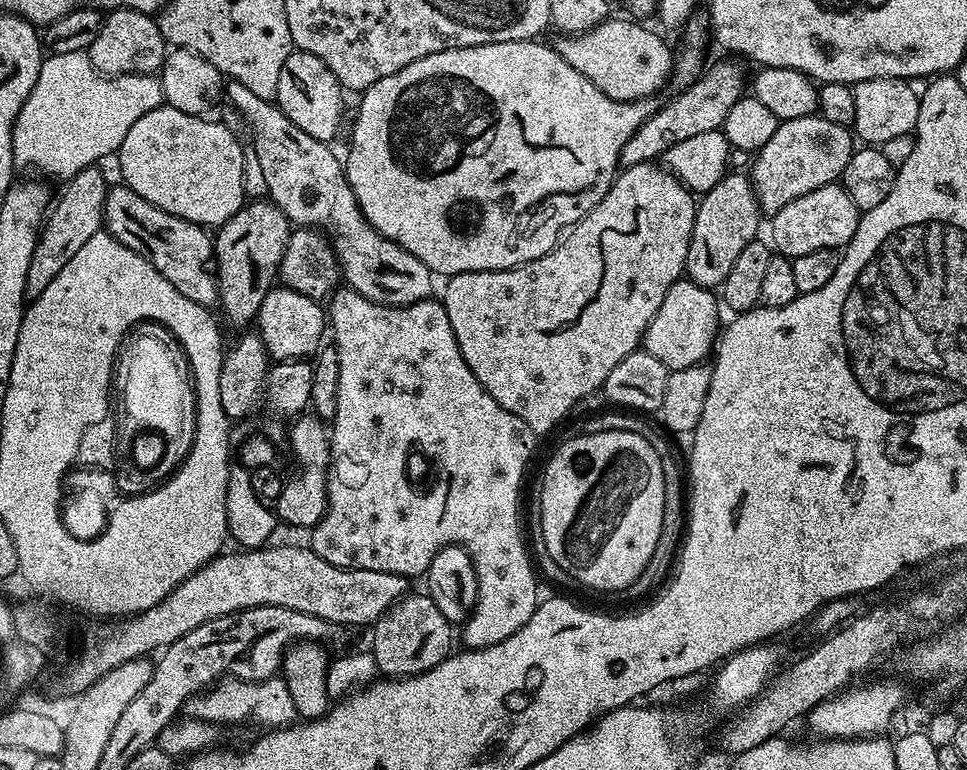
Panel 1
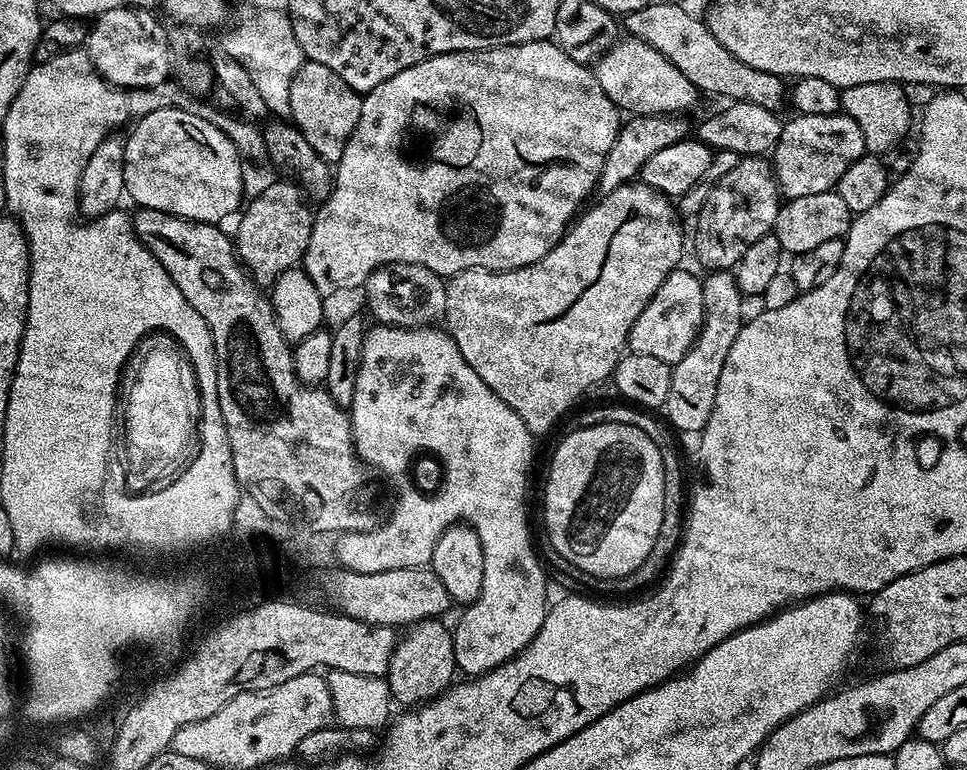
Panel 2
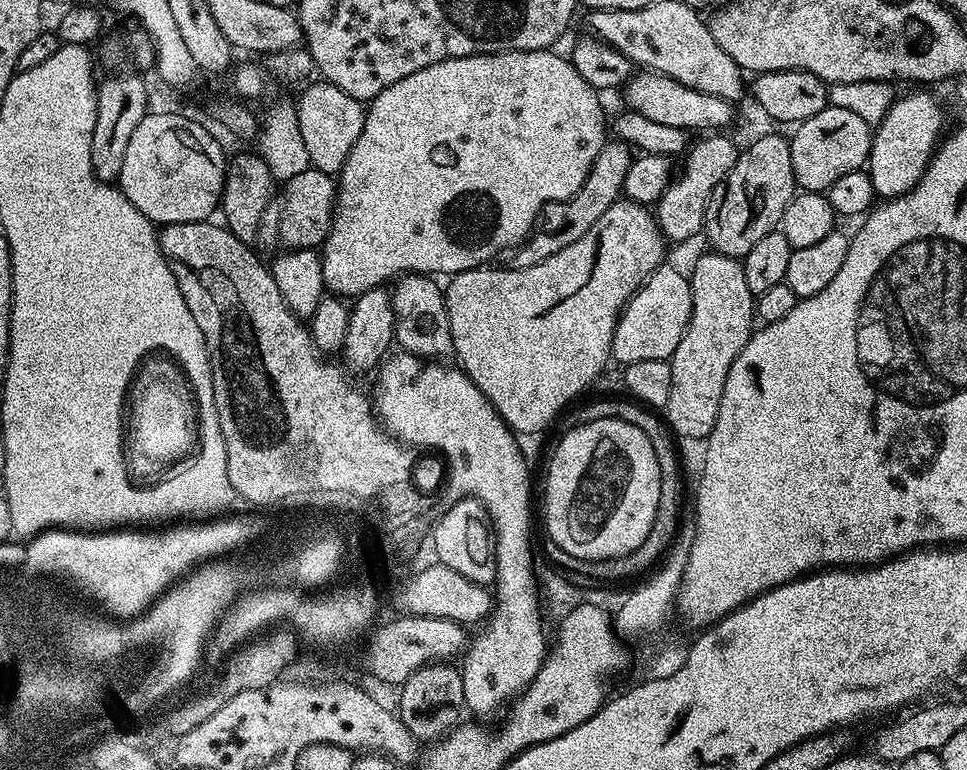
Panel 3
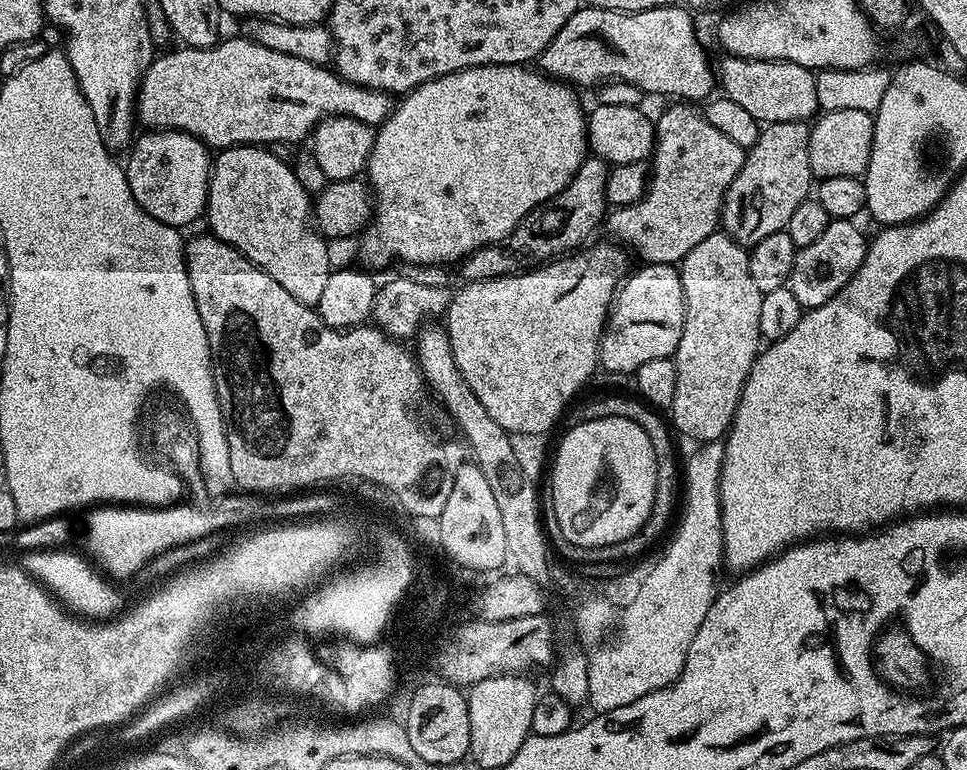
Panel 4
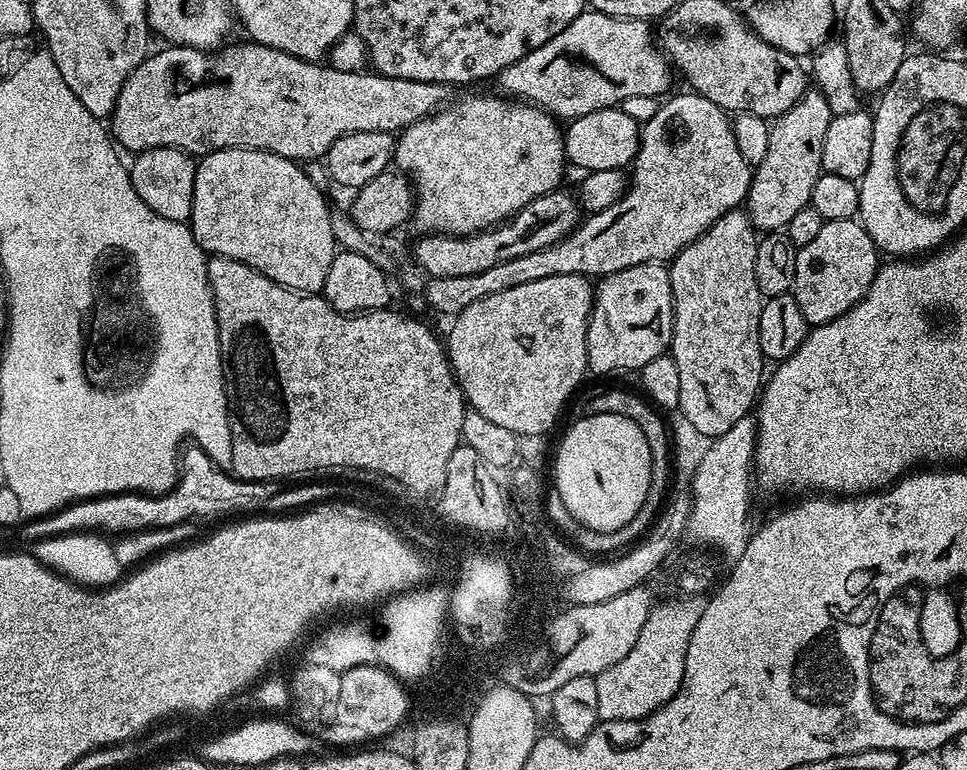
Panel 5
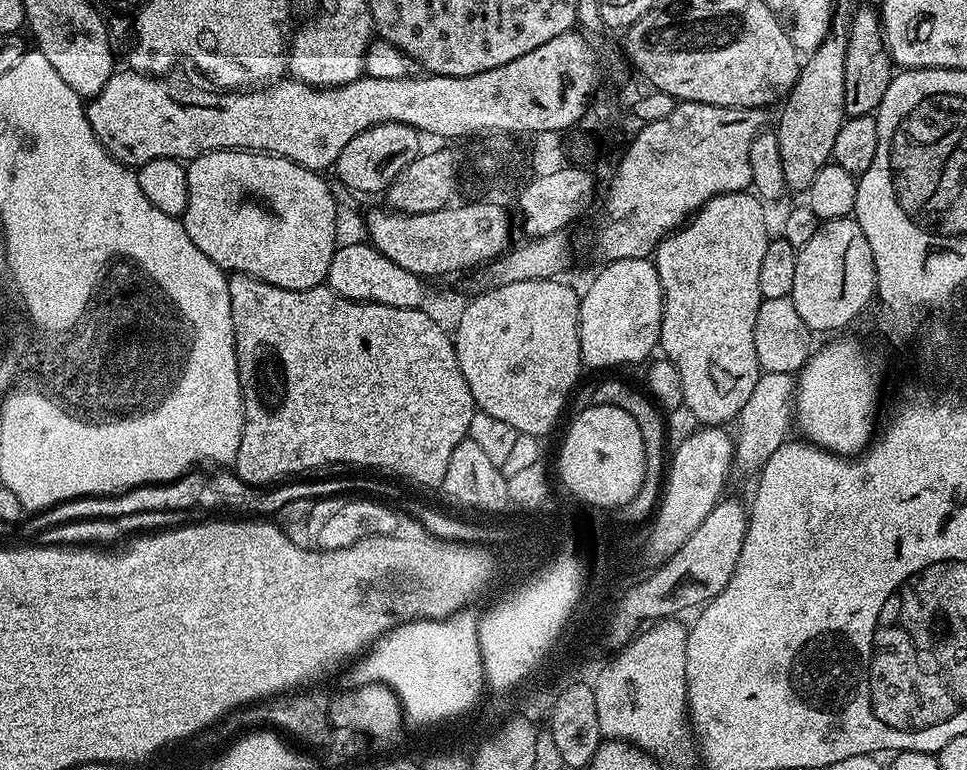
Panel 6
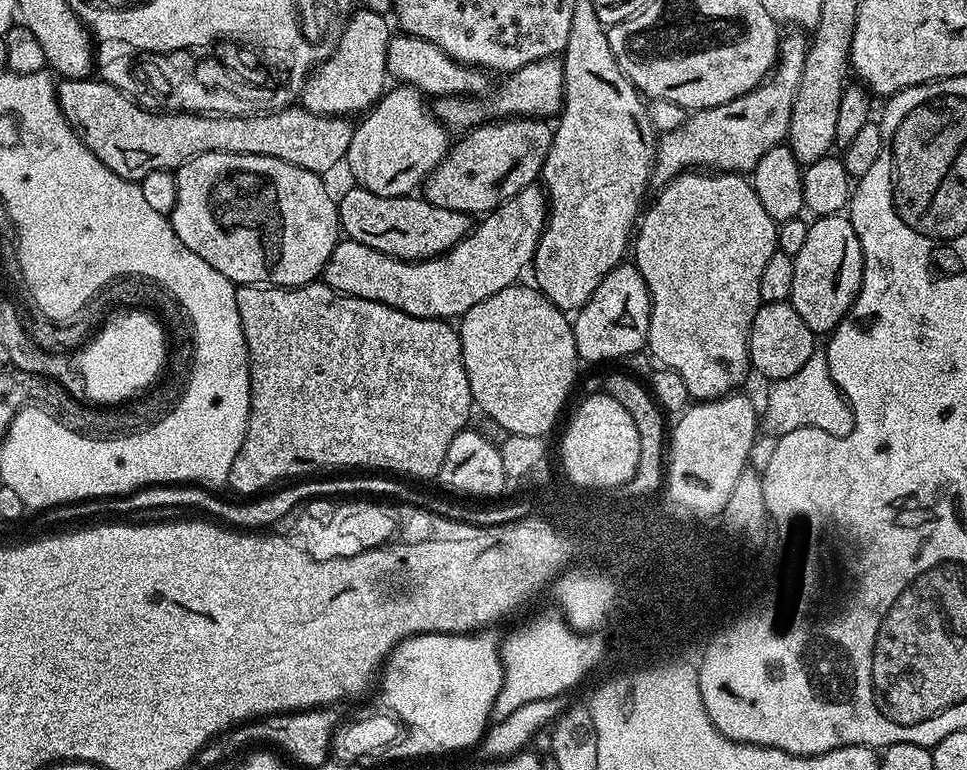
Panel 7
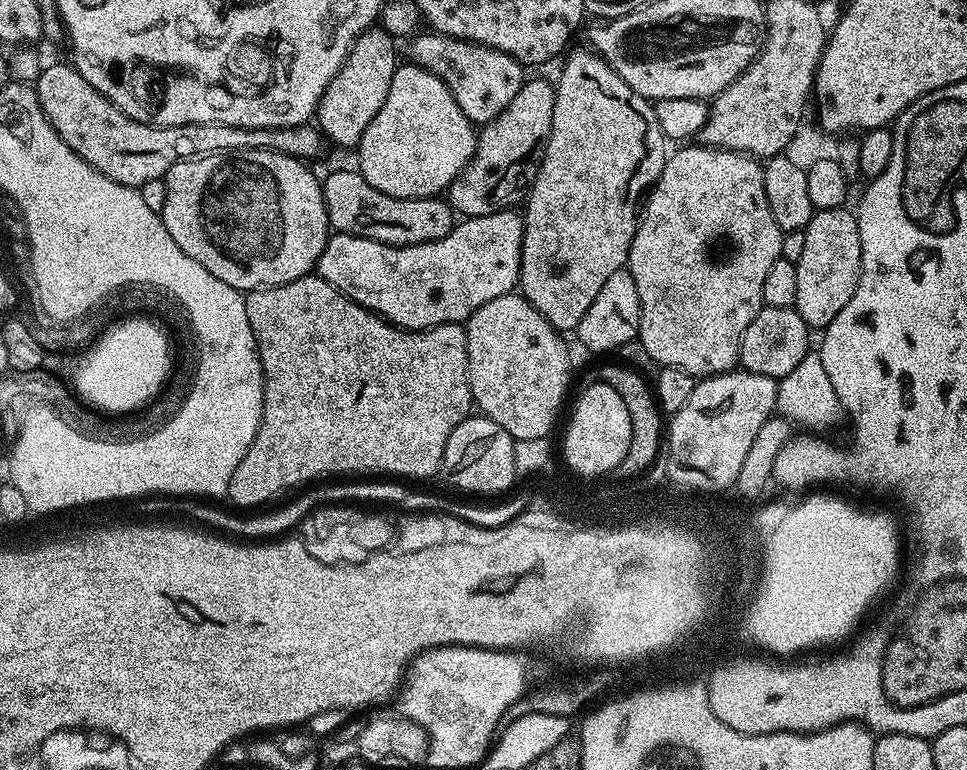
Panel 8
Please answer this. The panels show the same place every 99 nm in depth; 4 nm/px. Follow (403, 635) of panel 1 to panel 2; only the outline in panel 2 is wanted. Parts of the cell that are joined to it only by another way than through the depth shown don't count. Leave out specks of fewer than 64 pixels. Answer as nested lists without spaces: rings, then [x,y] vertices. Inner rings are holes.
[[[440,618],[420,620],[411,625],[397,639],[392,657],[389,660],[386,679],[391,699],[400,706],[419,706],[427,704],[435,696],[442,695],[447,688],[452,687],[458,676],[456,659],[454,658],[454,632],[443,624]]]

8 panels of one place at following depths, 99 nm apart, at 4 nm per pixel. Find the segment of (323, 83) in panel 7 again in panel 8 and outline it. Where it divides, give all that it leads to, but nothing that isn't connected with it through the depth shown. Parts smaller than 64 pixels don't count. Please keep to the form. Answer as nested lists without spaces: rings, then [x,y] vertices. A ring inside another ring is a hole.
[[[373,26],[367,32],[356,37],[351,52],[344,60],[344,65],[334,74],[330,86],[322,94],[314,117],[319,131],[328,136],[340,148],[355,149],[360,143],[366,126],[374,119],[374,114],[382,110],[390,82],[398,67],[396,60],[397,41],[383,26]]]

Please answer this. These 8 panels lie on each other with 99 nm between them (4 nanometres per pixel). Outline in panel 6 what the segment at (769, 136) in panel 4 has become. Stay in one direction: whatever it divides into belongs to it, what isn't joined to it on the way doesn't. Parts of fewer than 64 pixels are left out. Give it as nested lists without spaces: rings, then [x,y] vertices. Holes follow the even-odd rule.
[[[837,11],[832,17],[832,31],[817,48],[811,49],[812,56],[803,61],[794,86],[783,101],[780,121],[774,125],[778,138],[778,154],[782,156],[782,174],[789,189],[803,193],[814,182],[814,174],[832,160],[834,138],[842,130],[844,114],[844,67],[848,45],[849,13]]]

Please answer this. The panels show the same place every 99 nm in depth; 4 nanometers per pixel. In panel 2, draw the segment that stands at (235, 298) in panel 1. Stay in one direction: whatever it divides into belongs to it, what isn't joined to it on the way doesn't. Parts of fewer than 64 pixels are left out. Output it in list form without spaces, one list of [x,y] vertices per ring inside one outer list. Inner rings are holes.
[[[292,182],[268,184],[250,200],[243,205],[234,231],[236,255],[253,282],[268,290],[287,268],[297,267],[303,261],[306,246],[310,246],[314,212],[304,205],[305,193]]]

